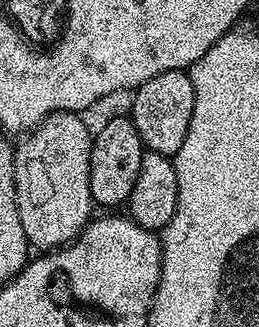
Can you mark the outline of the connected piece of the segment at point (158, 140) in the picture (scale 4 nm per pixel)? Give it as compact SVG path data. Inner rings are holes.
M169 70L157 74L139 86L132 103L130 118L140 133L143 146L161 155L175 155L183 141L192 117L192 105L195 104L195 91L186 71Z

